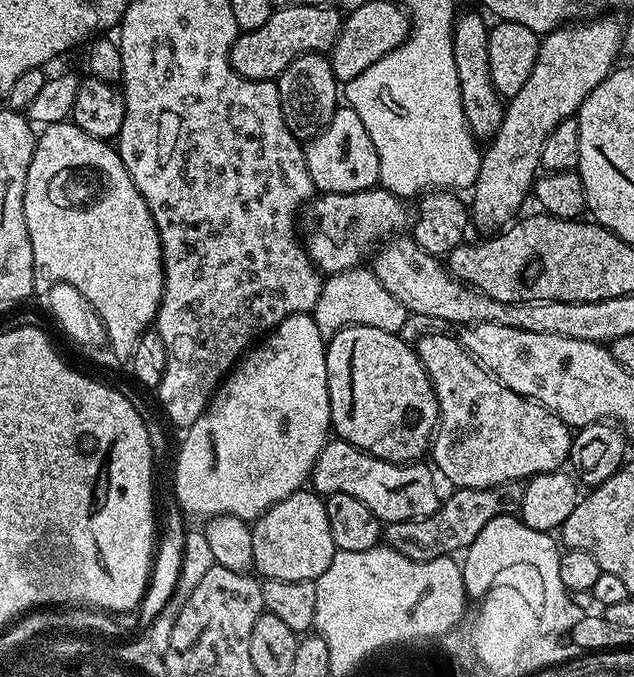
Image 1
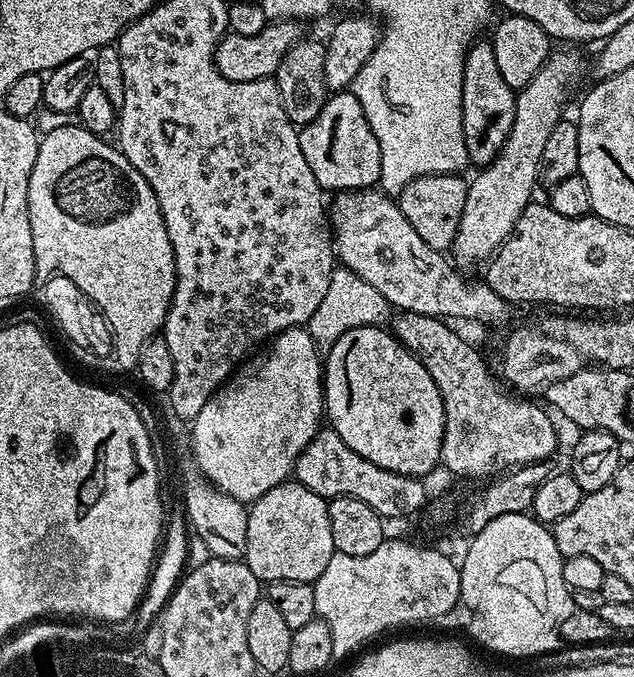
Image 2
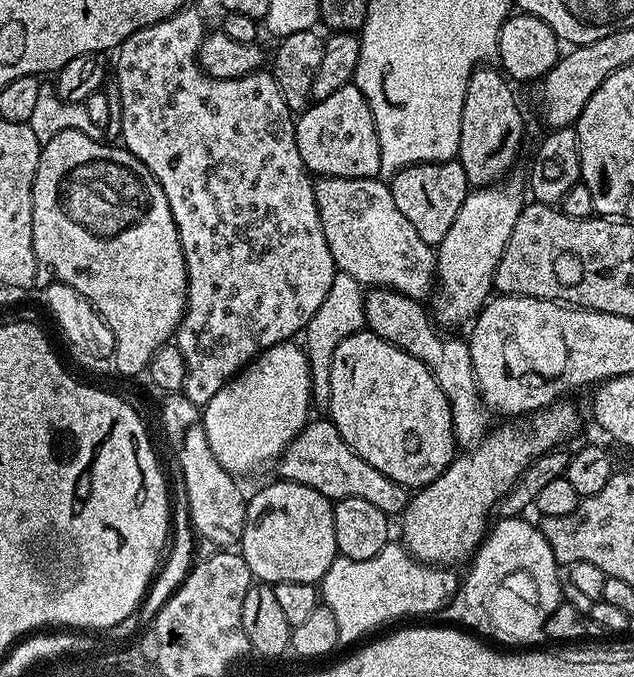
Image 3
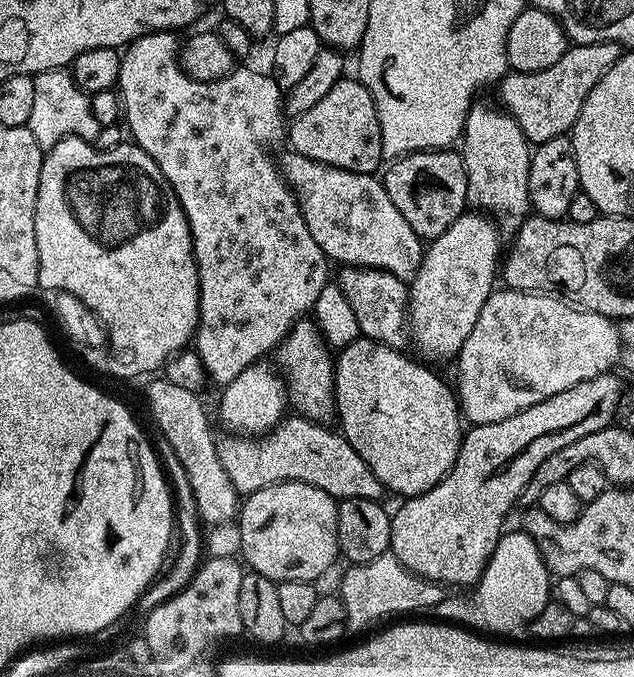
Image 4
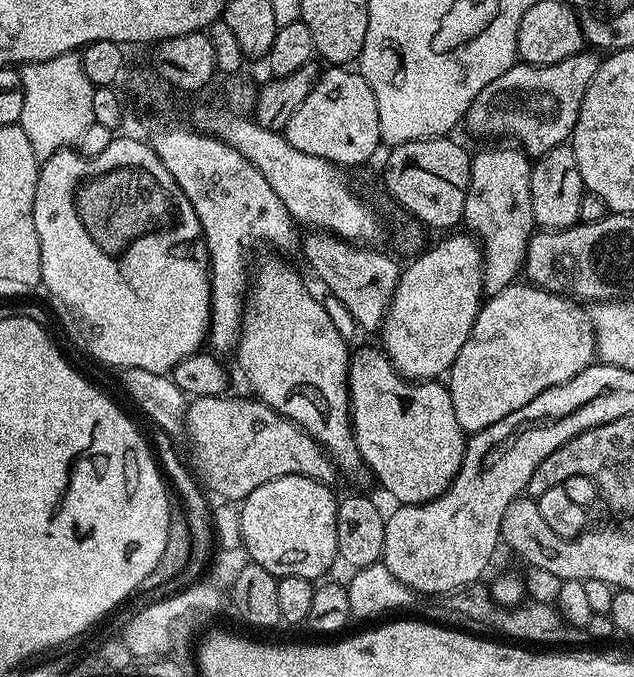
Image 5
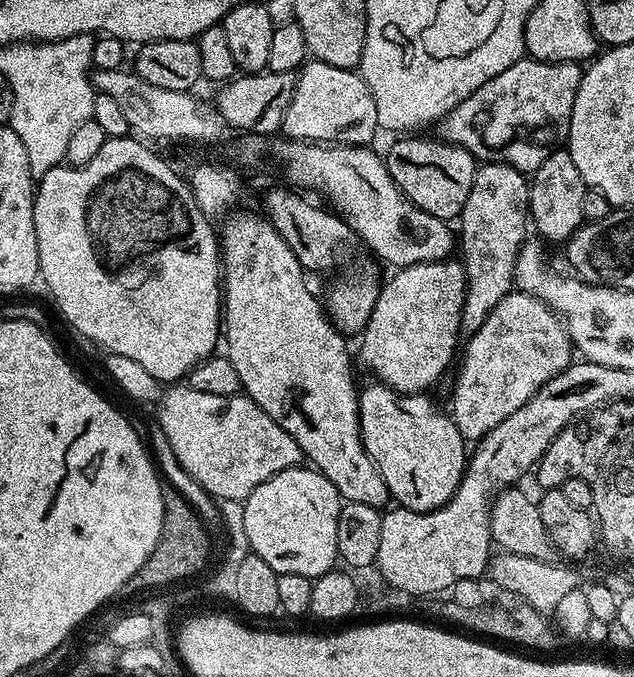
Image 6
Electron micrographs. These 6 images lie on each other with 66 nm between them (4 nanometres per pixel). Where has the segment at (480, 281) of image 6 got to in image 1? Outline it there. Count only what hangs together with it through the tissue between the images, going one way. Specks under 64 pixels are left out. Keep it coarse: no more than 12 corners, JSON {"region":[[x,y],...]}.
{"region":[[464,10],[452,28],[464,117],[477,141],[502,126],[490,78],[490,24]]}

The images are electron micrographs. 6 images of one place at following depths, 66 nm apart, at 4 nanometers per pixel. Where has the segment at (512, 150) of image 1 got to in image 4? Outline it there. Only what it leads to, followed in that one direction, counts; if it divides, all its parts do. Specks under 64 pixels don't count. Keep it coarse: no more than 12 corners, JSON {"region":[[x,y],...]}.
{"region":[[468,210],[427,245],[410,340],[451,361],[498,280],[502,233]]}

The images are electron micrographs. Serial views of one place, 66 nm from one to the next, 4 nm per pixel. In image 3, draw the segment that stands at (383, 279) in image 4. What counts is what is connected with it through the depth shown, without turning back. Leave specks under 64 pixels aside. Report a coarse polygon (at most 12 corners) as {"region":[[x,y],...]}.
{"region":[[375,287],[367,331],[418,358],[450,402],[456,443],[488,435],[467,339],[421,301]]}

